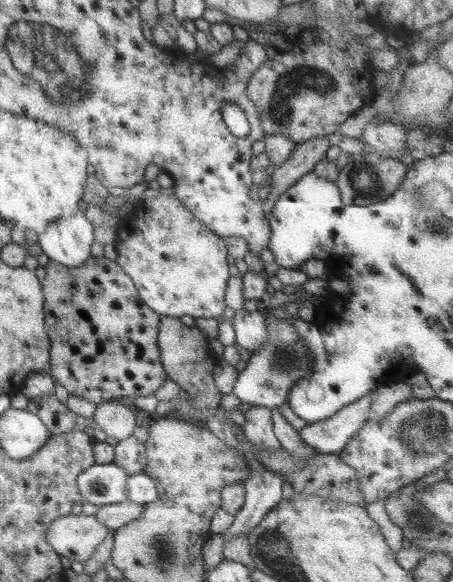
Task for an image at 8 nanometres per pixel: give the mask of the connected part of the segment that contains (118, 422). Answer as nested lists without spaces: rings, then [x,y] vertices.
[[[113,400],[97,404],[92,417],[109,438],[122,441],[134,435],[135,414],[131,403]]]

